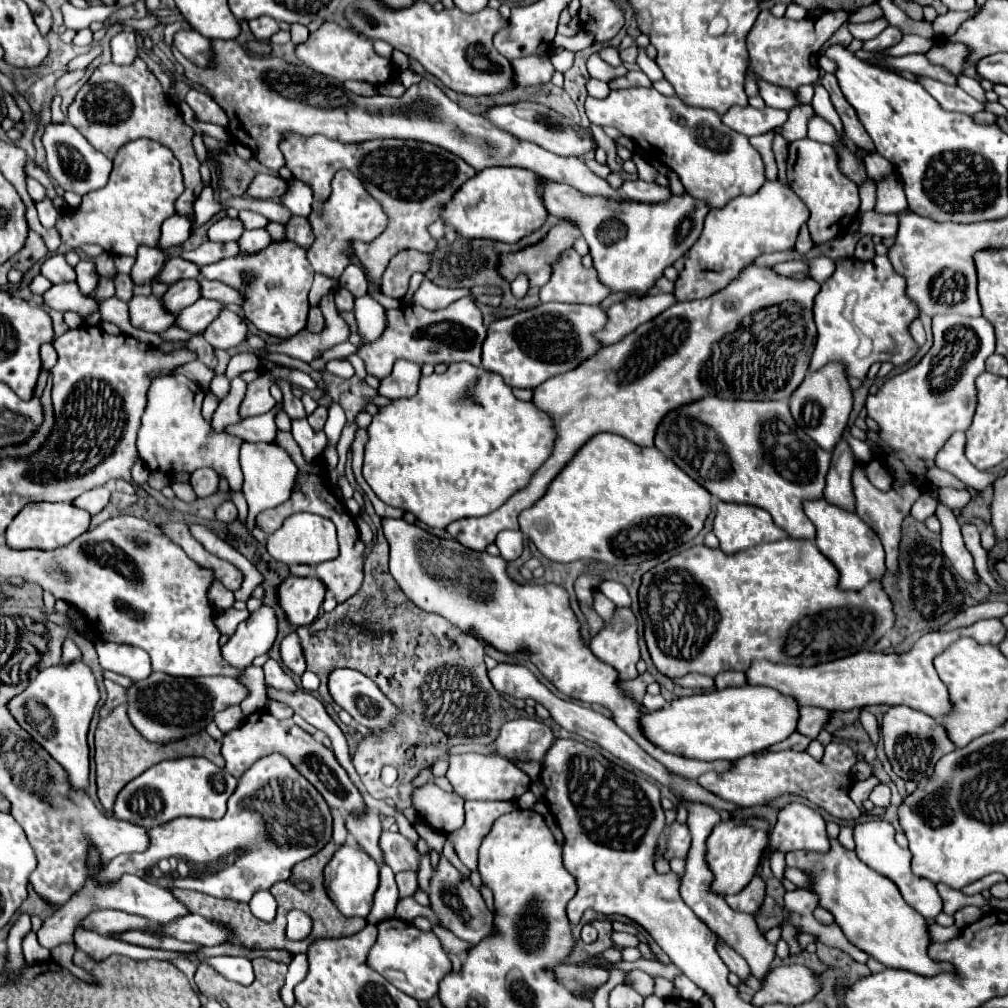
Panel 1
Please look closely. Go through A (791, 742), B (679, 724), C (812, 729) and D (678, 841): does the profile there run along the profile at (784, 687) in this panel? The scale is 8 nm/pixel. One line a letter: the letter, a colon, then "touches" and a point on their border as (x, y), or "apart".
A: apart
B: touches (776, 690)
C: touches (815, 706)
D: apart

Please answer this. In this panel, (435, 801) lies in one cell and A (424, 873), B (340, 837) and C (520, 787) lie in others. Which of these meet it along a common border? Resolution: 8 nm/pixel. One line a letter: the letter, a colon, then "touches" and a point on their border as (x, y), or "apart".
A: apart
B: apart
C: touches (458, 795)

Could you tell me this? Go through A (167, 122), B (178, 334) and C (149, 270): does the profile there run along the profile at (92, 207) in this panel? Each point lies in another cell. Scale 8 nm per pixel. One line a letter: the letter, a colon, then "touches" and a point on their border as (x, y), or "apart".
A: touches (160, 144)
B: apart
C: touches (146, 246)

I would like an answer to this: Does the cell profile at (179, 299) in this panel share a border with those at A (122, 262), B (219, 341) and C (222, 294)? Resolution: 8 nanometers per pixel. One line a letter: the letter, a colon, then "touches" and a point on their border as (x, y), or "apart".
A: apart
B: apart
C: touches (199, 287)

